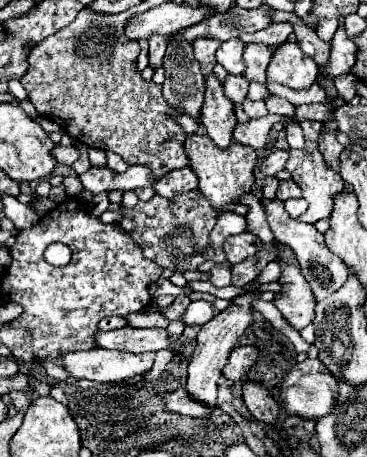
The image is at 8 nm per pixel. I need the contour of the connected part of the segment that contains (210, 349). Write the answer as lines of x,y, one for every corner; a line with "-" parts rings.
258,292
252,296
252,294
242,294
238,298
234,298
234,306
226,308
224,312
220,312
218,316
214,316
210,322
206,322
198,336
196,336
196,348
194,348
194,354
190,358
190,364
188,364
188,386
186,386
186,392
192,400
198,400
206,406
212,406
216,408
216,380
220,378
220,368
224,366
224,362
228,360
232,348
236,346
238,338
244,334
244,330
248,328
250,324
250,318
252,318
252,298
258,298

